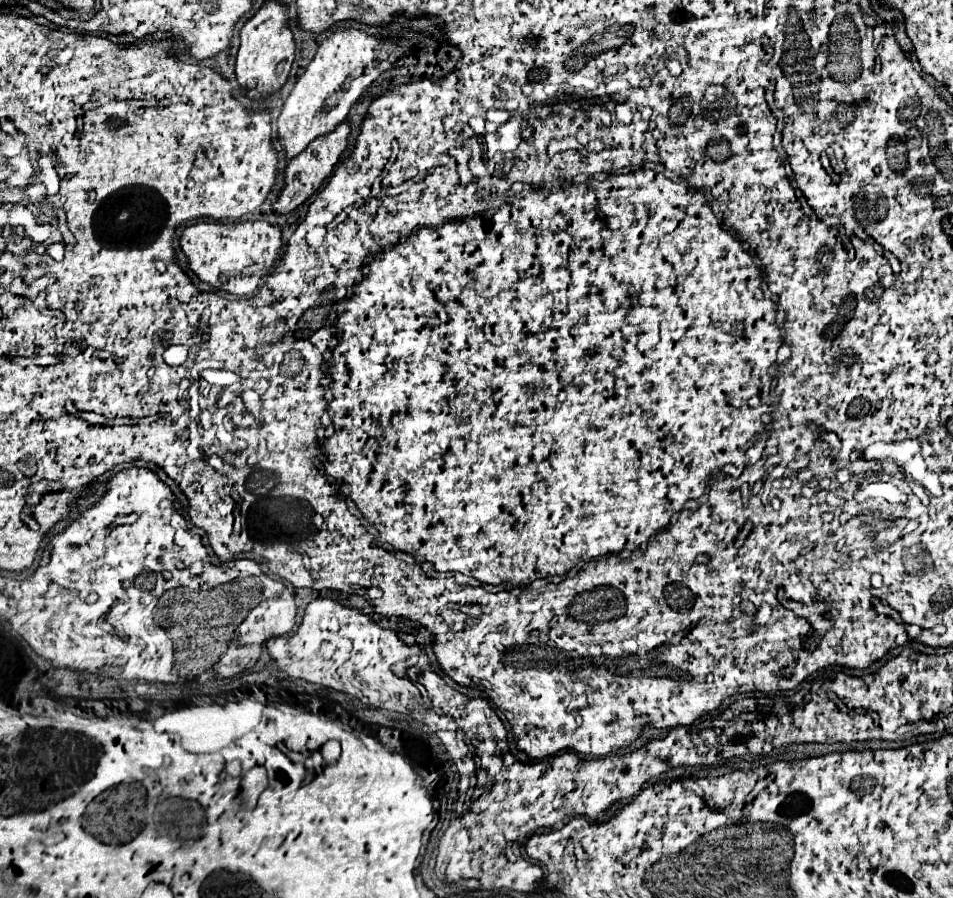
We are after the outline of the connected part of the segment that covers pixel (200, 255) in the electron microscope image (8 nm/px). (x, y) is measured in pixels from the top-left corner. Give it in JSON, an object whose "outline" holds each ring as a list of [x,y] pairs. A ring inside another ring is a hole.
{"outline":[[[266,221],[246,223],[196,223],[182,231],[180,247],[196,277],[214,289],[234,295],[250,295],[258,289],[276,261],[282,245],[282,231]]]}

